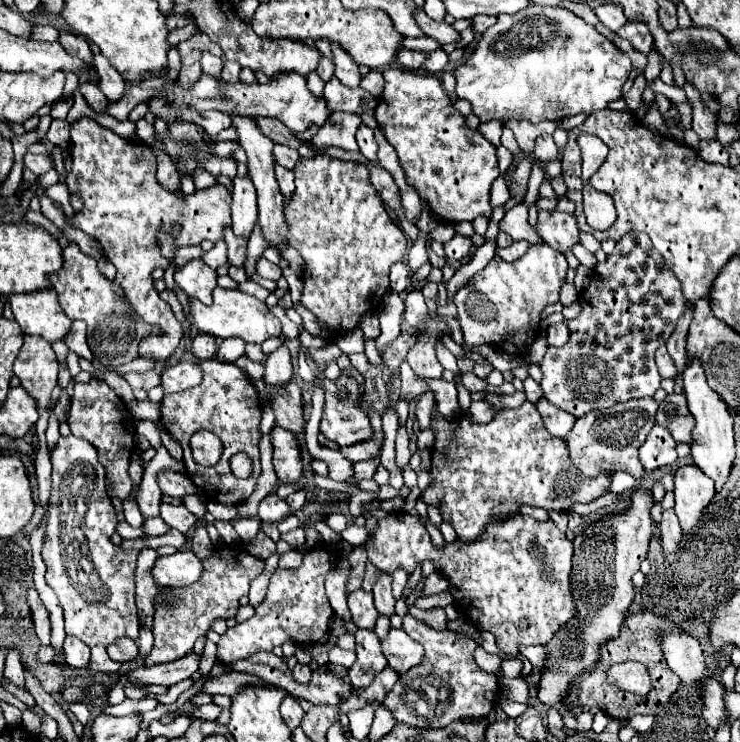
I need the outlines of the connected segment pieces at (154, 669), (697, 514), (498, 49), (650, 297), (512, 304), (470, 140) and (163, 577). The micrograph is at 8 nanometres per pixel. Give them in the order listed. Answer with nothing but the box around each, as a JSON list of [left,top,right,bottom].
[[125,653,199,685],[675,465,715,533],[453,5,629,123],[539,233,687,417],[453,243,569,356],[375,67,499,223],[151,549,201,587]]

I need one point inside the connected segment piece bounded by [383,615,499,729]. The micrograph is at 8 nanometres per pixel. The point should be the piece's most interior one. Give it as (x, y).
(446, 686)

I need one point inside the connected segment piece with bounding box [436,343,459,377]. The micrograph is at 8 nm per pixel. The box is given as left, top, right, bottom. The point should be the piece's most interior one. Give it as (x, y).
(448, 361)

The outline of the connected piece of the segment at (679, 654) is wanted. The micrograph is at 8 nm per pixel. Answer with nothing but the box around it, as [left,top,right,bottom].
[659,633,707,683]

